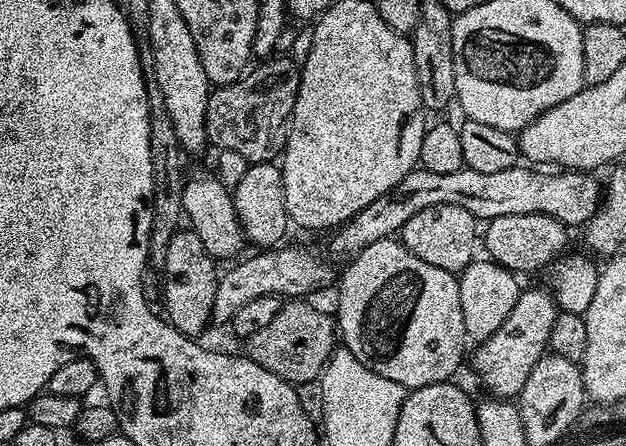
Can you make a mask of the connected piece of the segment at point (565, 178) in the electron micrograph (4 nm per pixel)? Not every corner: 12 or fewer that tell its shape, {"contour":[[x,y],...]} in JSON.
{"contour":[[419,165],[333,232],[359,255],[420,209],[478,221],[544,213],[581,228],[602,206],[585,171],[519,165],[432,173]]}

